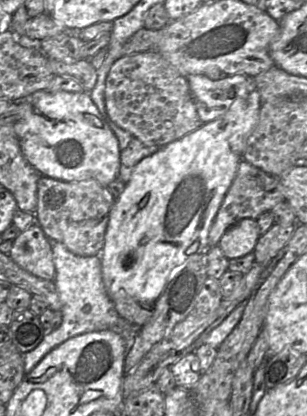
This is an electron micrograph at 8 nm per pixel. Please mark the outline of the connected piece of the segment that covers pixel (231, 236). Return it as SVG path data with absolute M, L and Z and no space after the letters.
M246 218L223 234L219 247L228 260L240 258L254 251L259 237L256 220Z

